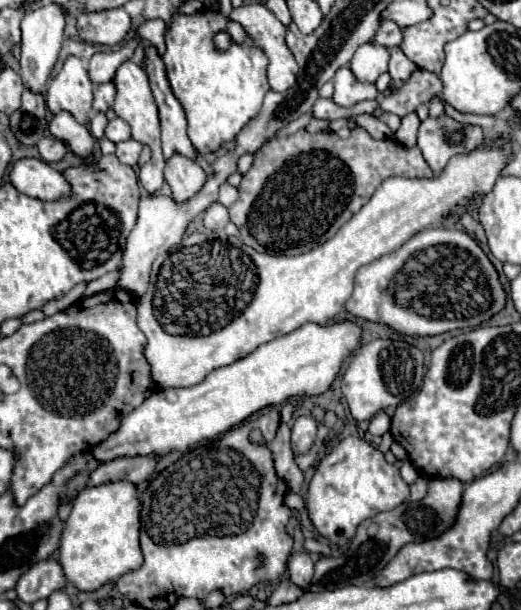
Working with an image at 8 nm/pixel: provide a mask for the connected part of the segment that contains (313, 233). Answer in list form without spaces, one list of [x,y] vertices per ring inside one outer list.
[[[362,127],[354,129],[348,139],[340,139],[334,131],[308,133],[300,129],[292,135],[272,139],[254,155],[250,171],[238,187],[240,197],[230,207],[230,221],[240,229],[240,237],[248,247],[272,255],[302,255],[328,241],[354,213],[362,209],[378,185],[392,175],[400,177],[432,177],[430,167],[422,159],[418,147],[398,147],[390,139],[372,139]]]

